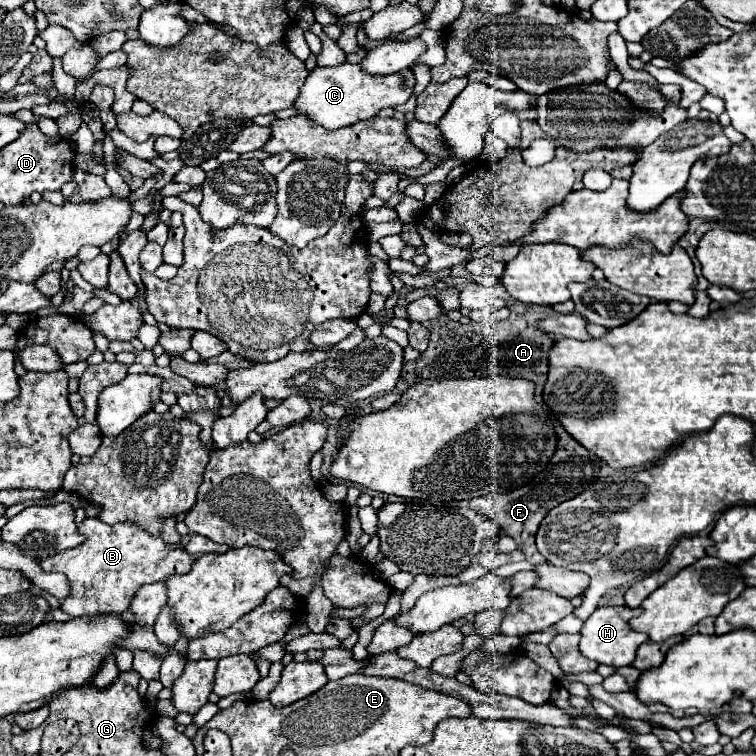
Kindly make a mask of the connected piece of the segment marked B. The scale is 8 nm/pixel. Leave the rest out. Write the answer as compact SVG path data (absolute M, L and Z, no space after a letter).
M88 517L82 521L80 529L86 535L82 545L38 561L44 571L58 571L68 577L70 595L60 603L60 609L70 617L124 613L142 585L164 581L170 575L188 573L194 563L194 557L182 547L168 547L162 539L150 537L132 523L106 525L96 517Z

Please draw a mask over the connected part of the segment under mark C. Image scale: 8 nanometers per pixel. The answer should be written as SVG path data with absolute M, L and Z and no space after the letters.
M334 65L334 67L316 67L306 77L298 99L294 101L294 109L298 115L318 123L326 129L340 129L354 125L364 119L372 119L384 107L396 107L410 99L414 87L414 73L404 69L396 75L368 75L360 69L360 65Z

